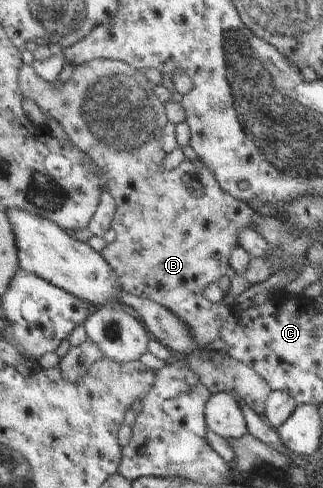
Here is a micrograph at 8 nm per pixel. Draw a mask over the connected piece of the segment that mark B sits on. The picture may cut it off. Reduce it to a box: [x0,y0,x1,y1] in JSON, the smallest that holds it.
[18,59,272,417]

